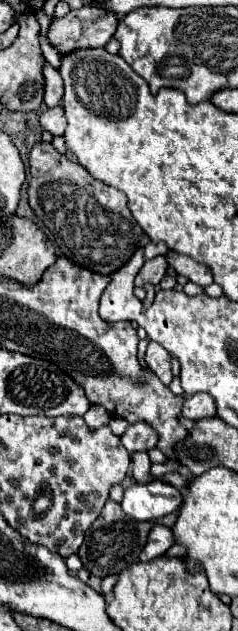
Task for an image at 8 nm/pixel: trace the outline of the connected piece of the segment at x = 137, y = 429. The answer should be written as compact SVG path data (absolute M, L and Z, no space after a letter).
M131 424L127 428L127 432L121 436L121 442L123 446L133 454L137 450L151 450L157 446L157 440L159 440L159 434L147 426L147 424Z

